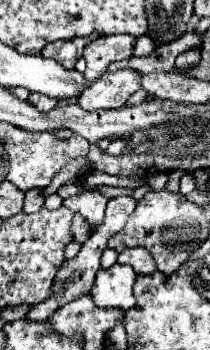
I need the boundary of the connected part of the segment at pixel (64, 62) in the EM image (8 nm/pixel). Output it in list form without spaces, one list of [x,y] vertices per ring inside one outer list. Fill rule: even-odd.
[[[93,32],[85,38],[71,38],[71,42],[51,42],[51,46],[43,48],[43,56],[59,62],[67,70],[75,70],[75,64],[83,56],[85,46],[95,38],[99,38],[99,32]]]

